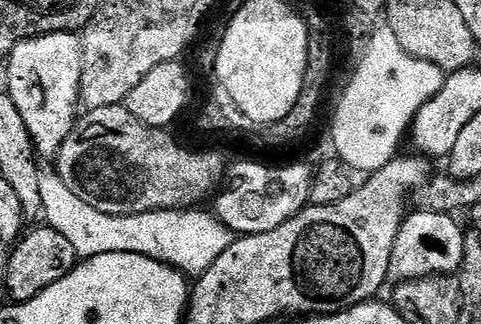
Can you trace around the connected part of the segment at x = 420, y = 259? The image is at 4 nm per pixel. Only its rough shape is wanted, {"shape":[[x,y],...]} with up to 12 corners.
{"shape":[[412,211],[393,242],[388,281],[458,273],[465,228]]}

